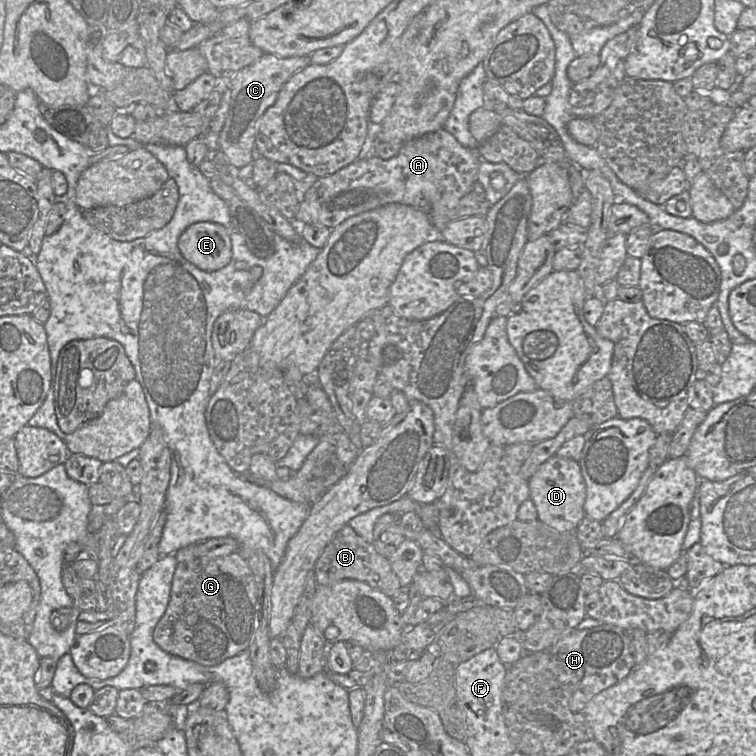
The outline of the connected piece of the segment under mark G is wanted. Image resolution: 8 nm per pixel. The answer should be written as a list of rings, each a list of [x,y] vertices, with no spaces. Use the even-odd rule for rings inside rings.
[[[240,549],[225,556],[178,563],[165,613],[153,631],[154,642],[165,652],[215,666],[246,651],[258,626],[258,587]]]

